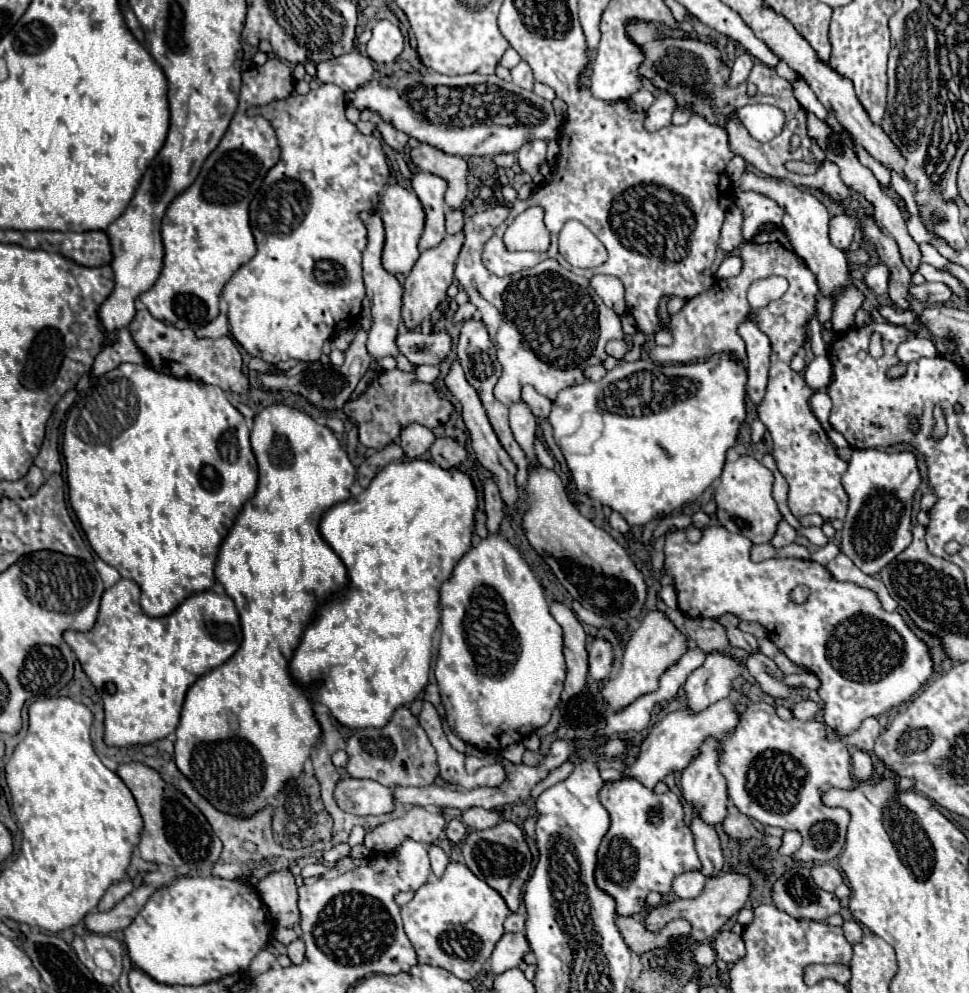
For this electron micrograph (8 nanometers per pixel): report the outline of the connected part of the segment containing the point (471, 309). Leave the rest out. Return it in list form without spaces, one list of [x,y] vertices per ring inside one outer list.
[[[467,302],[467,304],[459,306],[459,308],[457,308],[457,312],[455,312],[455,316],[453,316],[453,322],[465,322],[465,320],[473,318],[475,310],[477,310],[477,308],[475,308],[471,302]]]

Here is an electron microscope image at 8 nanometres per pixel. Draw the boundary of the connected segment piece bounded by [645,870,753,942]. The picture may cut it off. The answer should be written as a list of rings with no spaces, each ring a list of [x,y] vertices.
[[[733,870],[721,872],[719,876],[715,876],[715,880],[707,878],[707,884],[697,898],[691,898],[691,900],[681,900],[679,898],[675,902],[667,902],[663,906],[653,908],[647,914],[645,924],[647,924],[647,928],[661,928],[661,924],[667,924],[669,920],[687,918],[693,924],[693,940],[705,942],[715,932],[719,932],[719,928],[747,904],[749,896],[751,896],[751,890],[753,890],[753,884],[751,884],[751,878],[747,874],[739,874],[739,872],[733,872]]]

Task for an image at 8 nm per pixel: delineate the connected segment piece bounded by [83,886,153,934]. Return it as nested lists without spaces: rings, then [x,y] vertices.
[[[137,886],[131,894],[127,894],[117,906],[113,906],[109,912],[93,912],[83,918],[83,926],[89,932],[95,934],[113,934],[123,928],[127,928],[133,920],[133,916],[141,910],[141,904],[149,898],[149,892],[153,892],[153,886]]]

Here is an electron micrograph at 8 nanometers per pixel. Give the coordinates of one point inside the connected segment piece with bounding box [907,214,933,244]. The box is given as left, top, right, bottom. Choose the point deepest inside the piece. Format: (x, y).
(916, 229)

